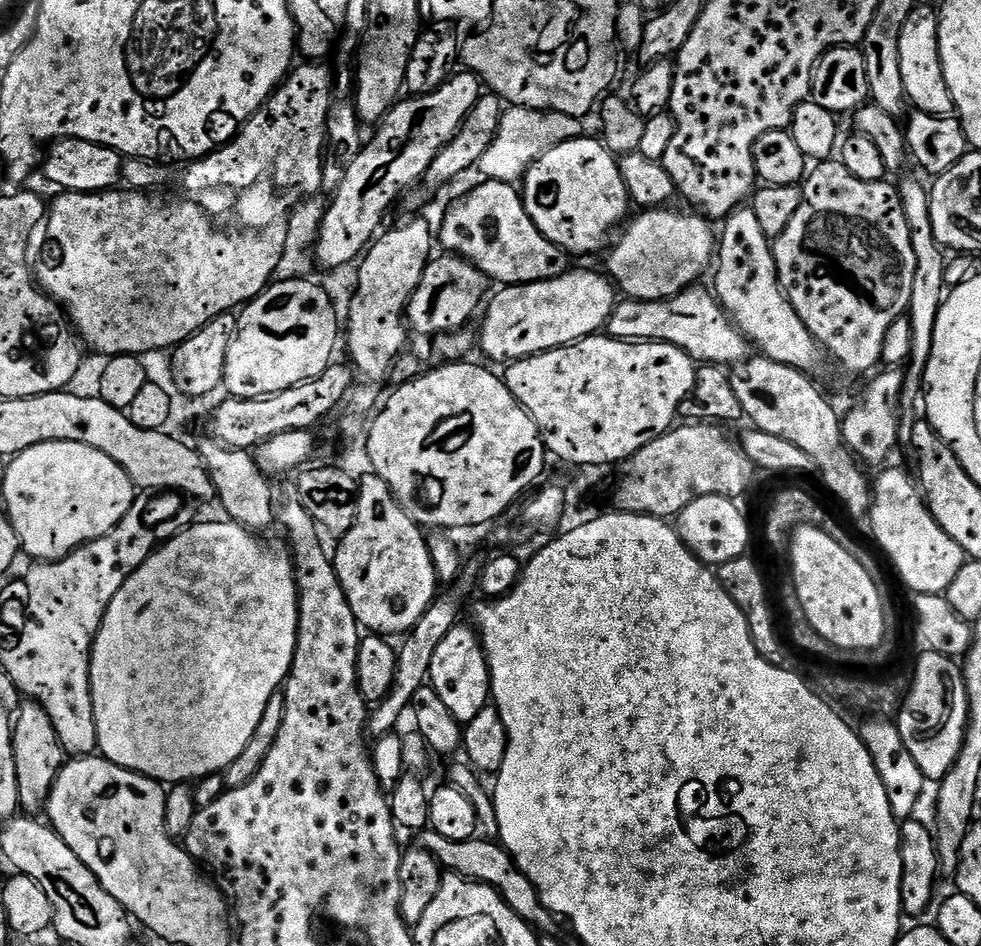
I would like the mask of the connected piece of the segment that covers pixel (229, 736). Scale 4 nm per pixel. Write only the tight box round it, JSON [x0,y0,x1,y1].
[90,524,298,786]

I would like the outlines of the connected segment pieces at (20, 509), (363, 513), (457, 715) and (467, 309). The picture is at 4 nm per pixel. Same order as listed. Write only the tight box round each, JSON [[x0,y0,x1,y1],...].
[[3,442,138,562],[334,474,438,638],[428,622,492,726],[406,254,486,338]]

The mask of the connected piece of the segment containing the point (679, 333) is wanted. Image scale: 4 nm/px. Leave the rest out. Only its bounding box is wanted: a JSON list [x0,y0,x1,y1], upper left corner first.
[607,287,749,366]

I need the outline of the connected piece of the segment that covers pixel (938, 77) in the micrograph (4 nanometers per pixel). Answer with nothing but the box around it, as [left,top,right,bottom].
[898,6,953,116]

